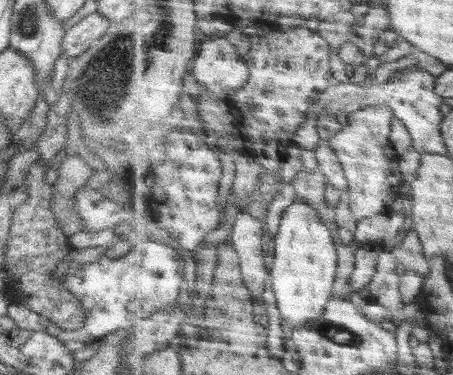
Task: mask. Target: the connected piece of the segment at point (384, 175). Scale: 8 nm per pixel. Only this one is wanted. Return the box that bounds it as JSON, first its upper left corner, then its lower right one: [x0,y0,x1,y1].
[329,105,405,221]

